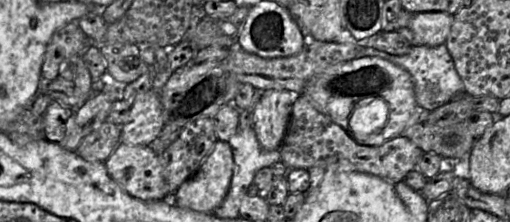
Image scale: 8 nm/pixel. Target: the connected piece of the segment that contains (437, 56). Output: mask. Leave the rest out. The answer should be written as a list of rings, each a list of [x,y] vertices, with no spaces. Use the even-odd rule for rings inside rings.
[[[361,44],[359,57],[370,56],[391,61],[410,73],[414,82],[416,102],[420,110],[435,110],[450,102],[456,96],[466,93],[464,83],[455,68],[453,58],[445,44],[435,47],[425,45],[413,46],[408,54],[402,56],[391,55]]]

